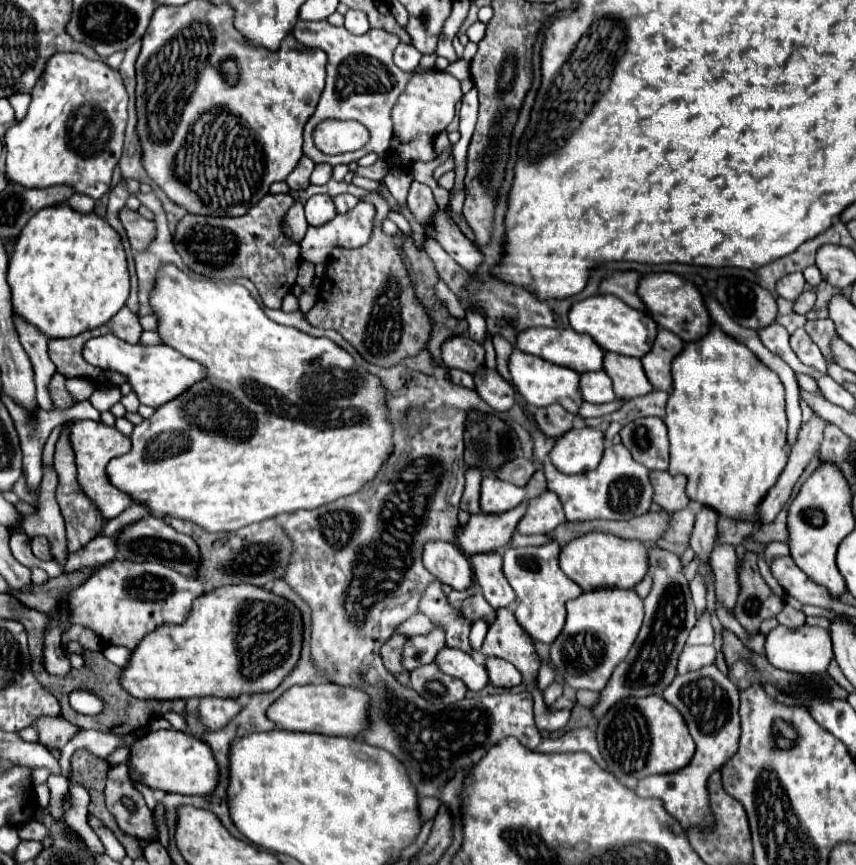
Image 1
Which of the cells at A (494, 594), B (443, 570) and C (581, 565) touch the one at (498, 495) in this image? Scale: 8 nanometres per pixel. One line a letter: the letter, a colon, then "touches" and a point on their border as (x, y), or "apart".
A: apart
B: apart
C: apart

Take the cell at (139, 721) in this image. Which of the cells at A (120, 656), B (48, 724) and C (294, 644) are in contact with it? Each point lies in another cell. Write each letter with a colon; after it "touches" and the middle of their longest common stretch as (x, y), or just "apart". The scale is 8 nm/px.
A: touches (109, 660)
B: touches (70, 721)
C: touches (144, 698)

